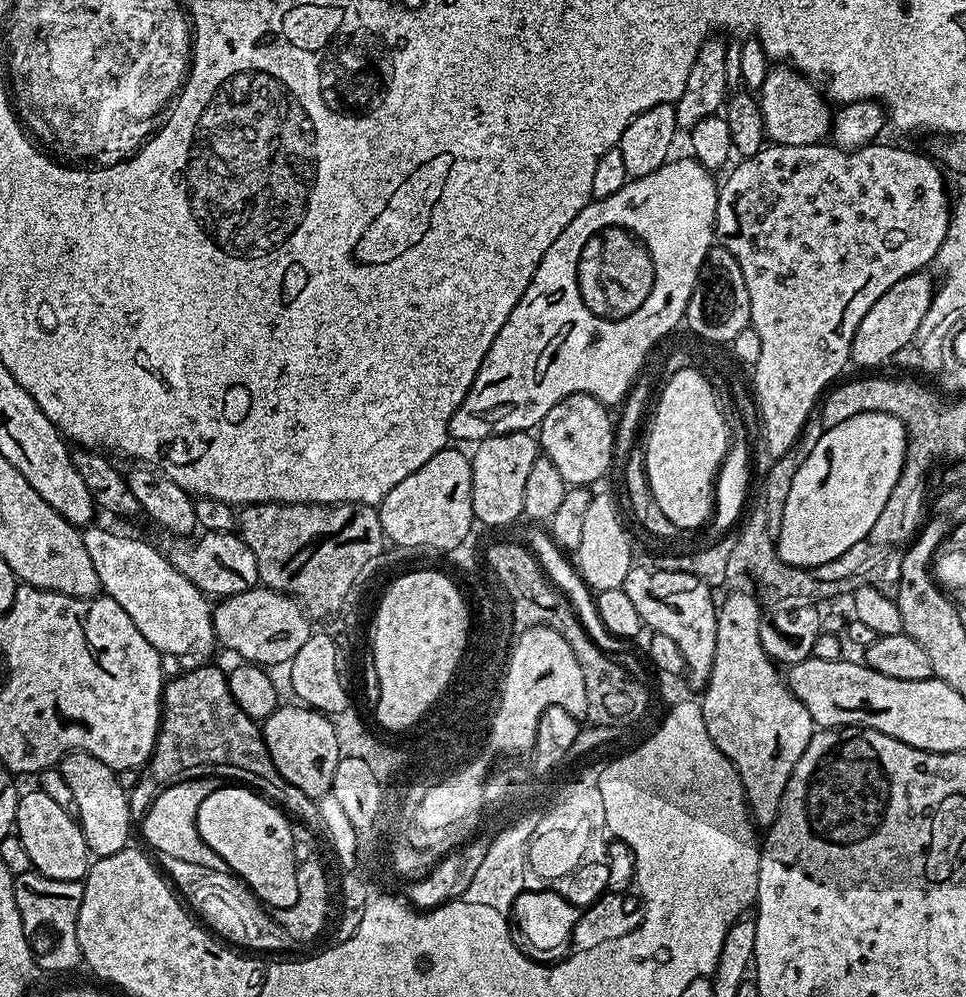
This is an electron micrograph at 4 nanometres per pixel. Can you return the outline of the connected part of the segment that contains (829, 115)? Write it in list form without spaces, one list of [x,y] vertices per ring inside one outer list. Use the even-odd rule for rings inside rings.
[[[772,66],[758,93],[767,139],[773,144],[806,146],[821,143],[832,131],[833,109],[825,93],[791,66]]]

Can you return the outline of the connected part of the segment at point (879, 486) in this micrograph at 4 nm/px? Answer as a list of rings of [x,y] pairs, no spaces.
[[[890,413],[854,414],[854,418],[846,418],[846,422],[825,427],[818,444],[793,475],[792,485],[782,496],[784,515],[780,518],[780,538],[778,534],[775,541],[776,552],[782,562],[803,569],[807,566],[816,568],[830,562],[834,556],[844,554],[858,540],[865,539],[866,533],[885,509],[886,502],[890,501],[891,491],[909,456],[907,430],[903,422]]]

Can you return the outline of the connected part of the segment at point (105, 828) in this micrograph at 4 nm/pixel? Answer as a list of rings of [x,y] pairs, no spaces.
[[[69,752],[58,767],[62,778],[66,778],[66,786],[70,786],[74,794],[74,812],[89,853],[99,858],[118,854],[129,847],[128,835],[132,832],[134,821],[128,805],[129,793],[120,785],[121,777],[110,766],[106,766],[106,762],[98,762],[98,758],[85,752]]]

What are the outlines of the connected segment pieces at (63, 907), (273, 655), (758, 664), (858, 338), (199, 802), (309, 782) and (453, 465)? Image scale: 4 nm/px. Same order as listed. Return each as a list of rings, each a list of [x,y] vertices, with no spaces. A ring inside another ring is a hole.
[[[29,870],[13,879],[12,889],[35,967],[44,972],[68,972],[71,968],[81,967],[78,914],[82,910],[83,883],[78,880],[55,880]]]
[[[263,586],[251,588],[242,594],[223,597],[215,605],[212,613],[216,640],[225,649],[242,654],[247,663],[261,666],[284,666],[292,661],[294,654],[302,650],[306,638],[314,631],[313,625],[310,626],[308,623],[308,613],[292,597]]]
[[[751,591],[732,592],[724,604],[722,600],[716,614],[714,666],[699,706],[714,746],[726,754],[742,782],[753,821],[766,830],[778,814],[786,782],[810,742],[814,725],[810,710],[798,702],[776,661],[762,650],[761,615],[762,604]]]
[[[918,271],[913,276],[894,282],[894,286],[890,286],[890,290],[886,290],[886,294],[882,294],[882,298],[874,302],[874,306],[870,306],[866,318],[862,318],[854,334],[851,358],[853,365],[861,364],[864,370],[879,369],[876,368],[879,364],[887,365],[892,356],[898,354],[898,350],[909,347],[915,341],[912,339],[917,339],[920,323],[932,304],[934,295],[934,283],[924,275],[928,274]]]
[[[211,779],[201,780],[199,784],[190,784],[182,780],[158,794],[158,798],[149,806],[142,819],[144,836],[156,854],[170,858],[182,858],[186,862],[196,863],[197,866],[206,866],[210,870],[218,870],[226,874],[224,864],[212,852],[213,843],[208,841],[201,827],[202,809],[204,809],[204,804],[212,801],[213,787]]]
[[[307,706],[284,707],[277,707],[262,724],[270,758],[286,782],[298,786],[298,790],[307,796],[327,796],[331,793],[334,770],[341,759],[333,721],[323,712],[315,712]]]
[[[456,446],[443,448],[426,466],[414,470],[410,478],[402,478],[390,494],[378,505],[380,521],[385,537],[404,548],[447,548],[453,550],[462,543],[467,532],[474,525],[472,514],[472,461],[467,455],[463,456]]]

